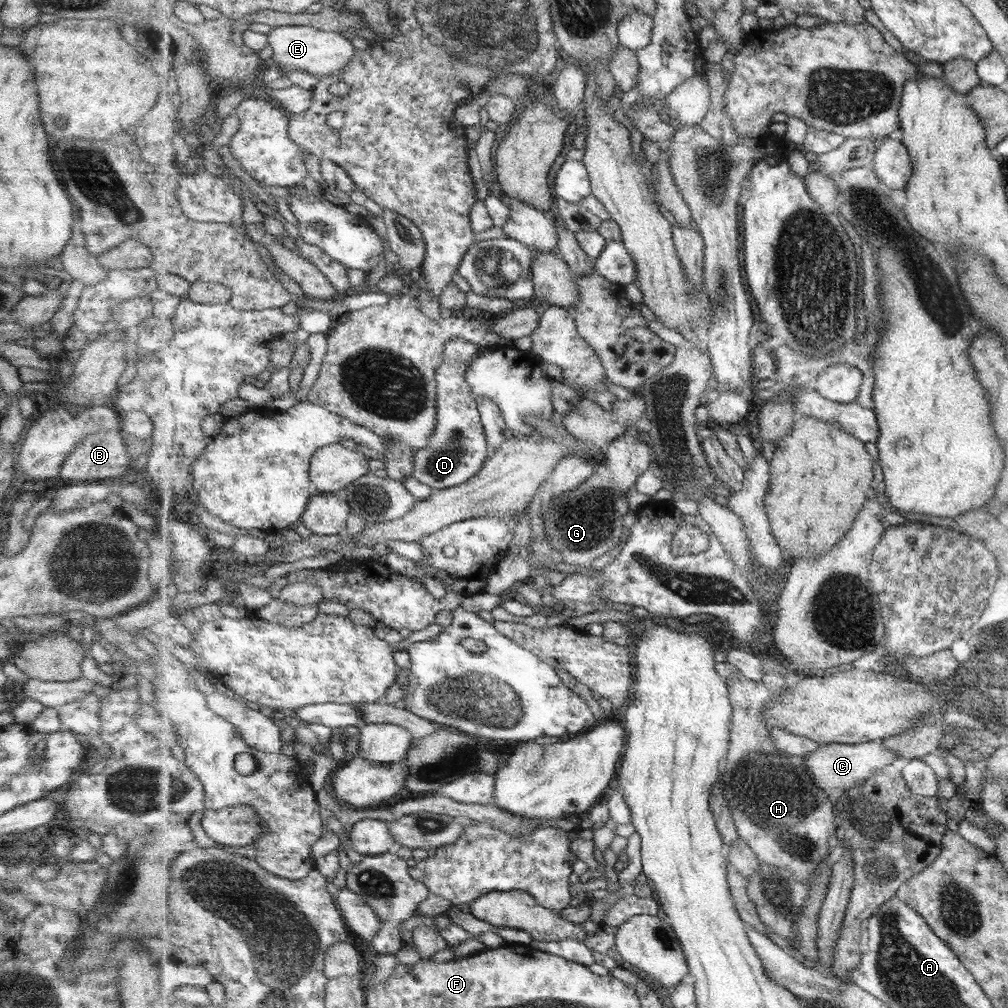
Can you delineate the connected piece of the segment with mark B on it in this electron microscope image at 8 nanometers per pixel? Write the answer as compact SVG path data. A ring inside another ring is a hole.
M99 430L95 434L84 436L79 443L75 445L73 451L69 451L69 455L59 467L57 478L61 480L109 480L111 476L117 476L121 472L125 472L125 468L129 466L129 458L122 439L123 433L119 430Z

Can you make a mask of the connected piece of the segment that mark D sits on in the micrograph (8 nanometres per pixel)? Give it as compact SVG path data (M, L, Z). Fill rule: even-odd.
M445 355L436 372L438 423L434 435L429 439L429 446L418 450L414 456L413 474L414 478L434 490L464 485L471 478L477 477L485 464L496 454L494 448L488 444L477 396L465 376L470 363L460 363Z

